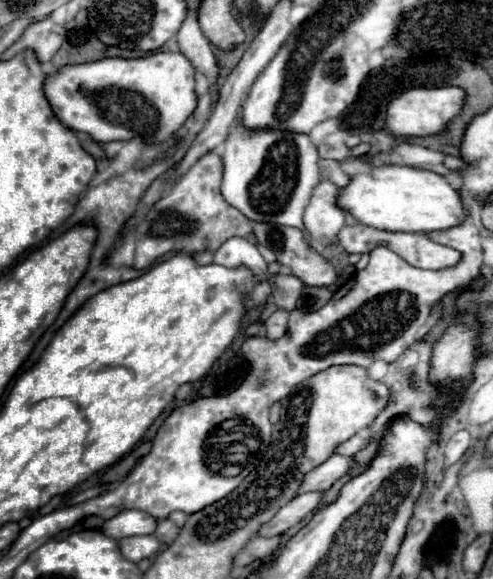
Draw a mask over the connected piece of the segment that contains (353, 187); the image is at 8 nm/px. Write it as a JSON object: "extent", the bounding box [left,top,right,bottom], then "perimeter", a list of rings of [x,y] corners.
{"extent":[337,166,463,232],"perimeter":[[[375,166],[369,172],[359,172],[349,178],[349,184],[339,190],[337,206],[349,212],[359,224],[389,232],[431,232],[461,224],[463,206],[459,192],[439,174],[411,166]]]}

